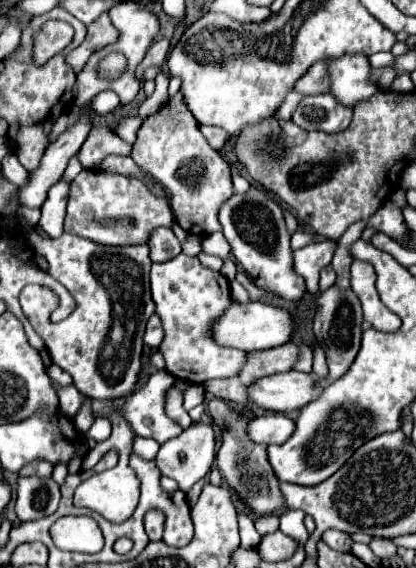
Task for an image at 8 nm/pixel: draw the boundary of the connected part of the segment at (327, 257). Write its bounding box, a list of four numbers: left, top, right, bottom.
[293,241,335,297]

